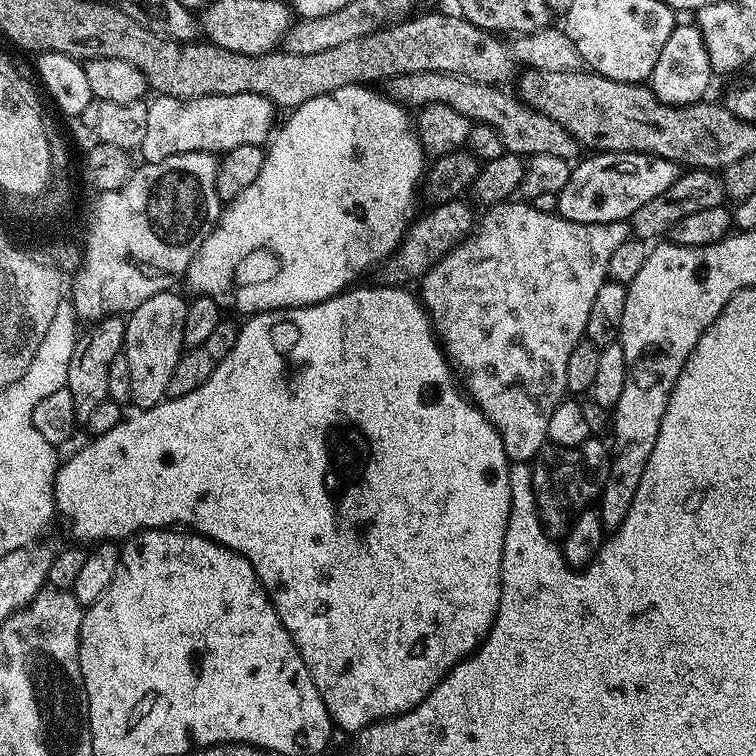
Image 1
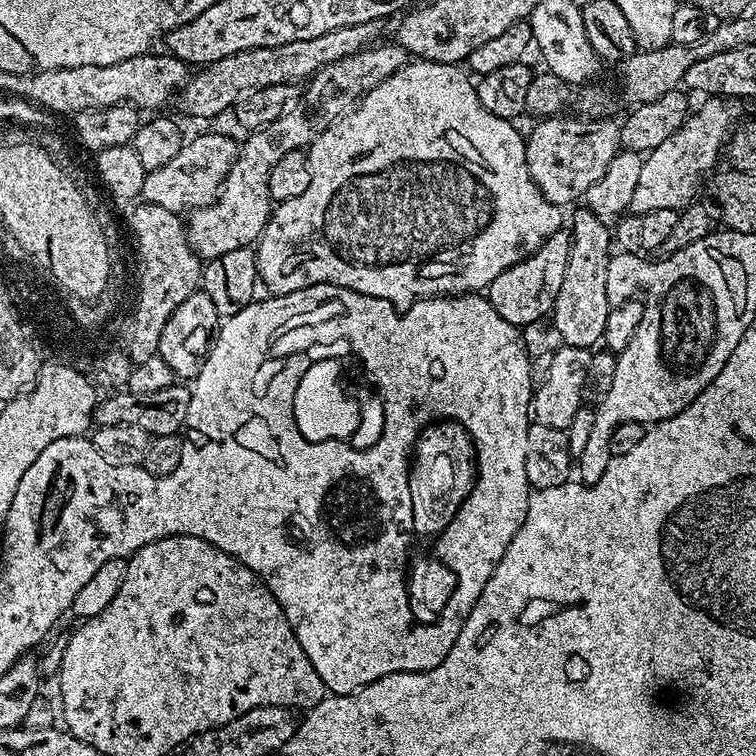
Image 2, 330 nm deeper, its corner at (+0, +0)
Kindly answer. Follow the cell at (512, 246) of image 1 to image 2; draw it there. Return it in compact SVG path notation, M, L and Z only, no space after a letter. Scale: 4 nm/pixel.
M708 98L703 102L705 104L697 112L695 109L689 115L687 122L678 130L674 130L674 134L670 134L670 138L666 138L666 142L662 142L662 146L654 146L654 150L650 150L643 157L642 174L638 178L638 187L635 188L634 198L632 199L631 211L633 213L643 214L650 210L670 210L671 208L684 210L684 207L695 198L696 191L699 188L701 191L709 173L717 167L717 165L715 166L716 159L719 156L721 159L722 149L725 147L726 141L734 128L732 108L728 105L731 103L724 98Z

